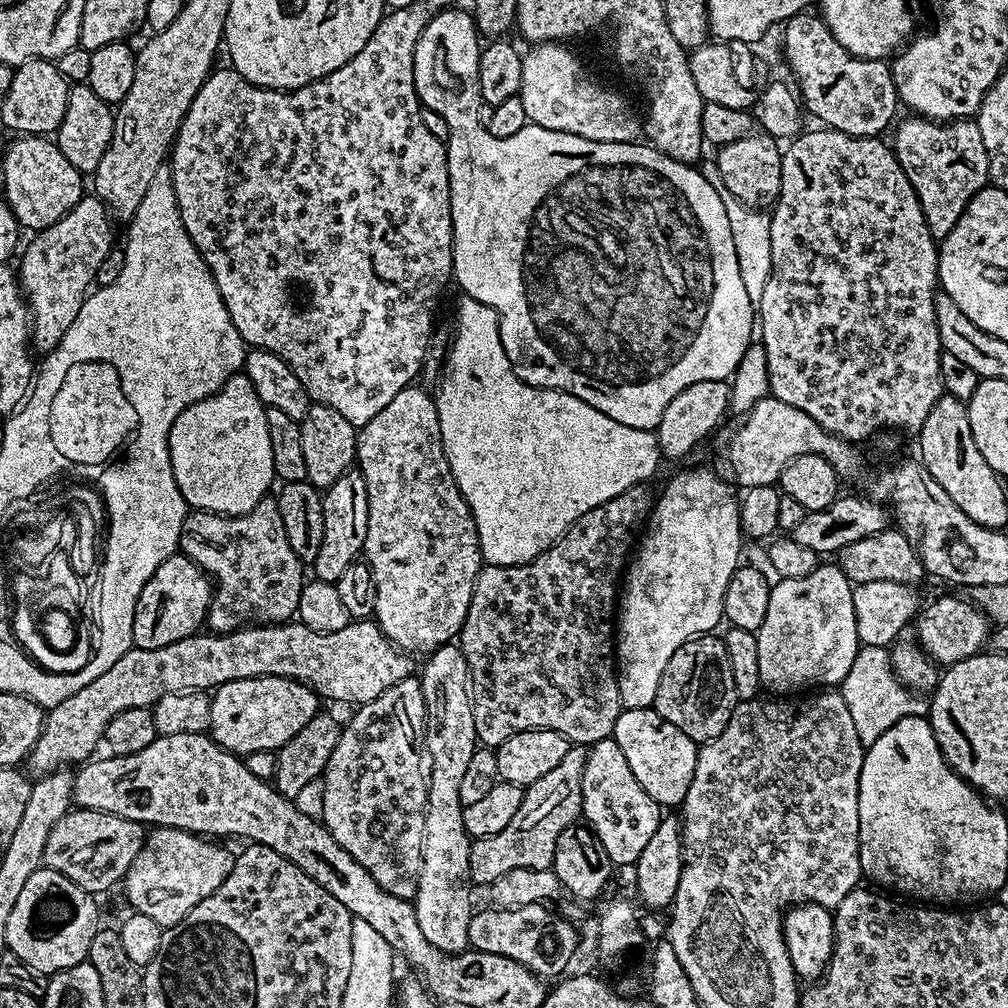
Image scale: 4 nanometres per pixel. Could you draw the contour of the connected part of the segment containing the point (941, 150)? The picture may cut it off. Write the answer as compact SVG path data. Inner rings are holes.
M915 114L907 118L909 120L895 125L894 151L906 178L910 178L910 186L914 186L914 194L918 194L926 226L930 226L930 234L939 242L954 230L970 198L989 183L988 155L982 142L982 130L978 130L972 118L947 122L925 120Z

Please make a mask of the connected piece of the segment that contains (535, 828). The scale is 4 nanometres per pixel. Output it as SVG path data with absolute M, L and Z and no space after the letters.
M584 746L569 747L566 758L562 758L550 774L542 774L538 782L524 788L522 806L518 806L518 814L510 818L505 828L498 830L498 834L472 840L470 874L473 885L491 886L495 880L502 878L502 874L510 874L510 870L552 868L558 836L566 827L577 823L581 815L582 770L586 766L588 751Z

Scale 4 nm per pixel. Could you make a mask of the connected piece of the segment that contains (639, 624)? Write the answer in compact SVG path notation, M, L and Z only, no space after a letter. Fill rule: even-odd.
M688 468L680 472L665 488L664 493L655 497L648 523L638 540L638 547L631 557L626 569L626 575L622 580L622 591L618 596L618 667L616 670L616 681L618 682L618 694L620 703L624 708L650 708L655 705L658 694L658 682L662 682L662 670L666 670L670 658L674 658L674 650L682 648L687 640L696 636L703 636L716 630L724 620L724 595L730 578L736 573L738 565L742 560L742 548L740 552L740 502L737 493L732 493L733 485L727 479L723 480L716 472L708 468Z

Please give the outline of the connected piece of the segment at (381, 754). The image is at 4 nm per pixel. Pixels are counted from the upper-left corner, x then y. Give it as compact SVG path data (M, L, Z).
M415 675L407 676L402 682L398 682L394 686L390 686L390 690L386 690L382 694L378 694L378 698L374 698L368 704L357 707L356 712L349 718L340 729L340 741L338 746L334 746L334 754L330 754L330 762L326 762L322 783L324 793L322 794L322 810L320 816L324 827L330 830L330 834L334 838L334 842L338 842L338 846L342 846L342 850L346 850L346 854L350 854L350 858L354 858L354 862L358 862L358 866L362 866L370 874L370 878L374 878L374 882L378 882L378 886L382 886L382 890L386 890L391 896L397 896L403 900L415 901L416 891L418 890L418 878L422 870L422 846L424 845L424 827L426 826L426 806L428 805L428 780L426 772L420 769L420 756L422 760L422 741L424 739L424 719L426 714L426 702L422 694L422 686L419 679Z

